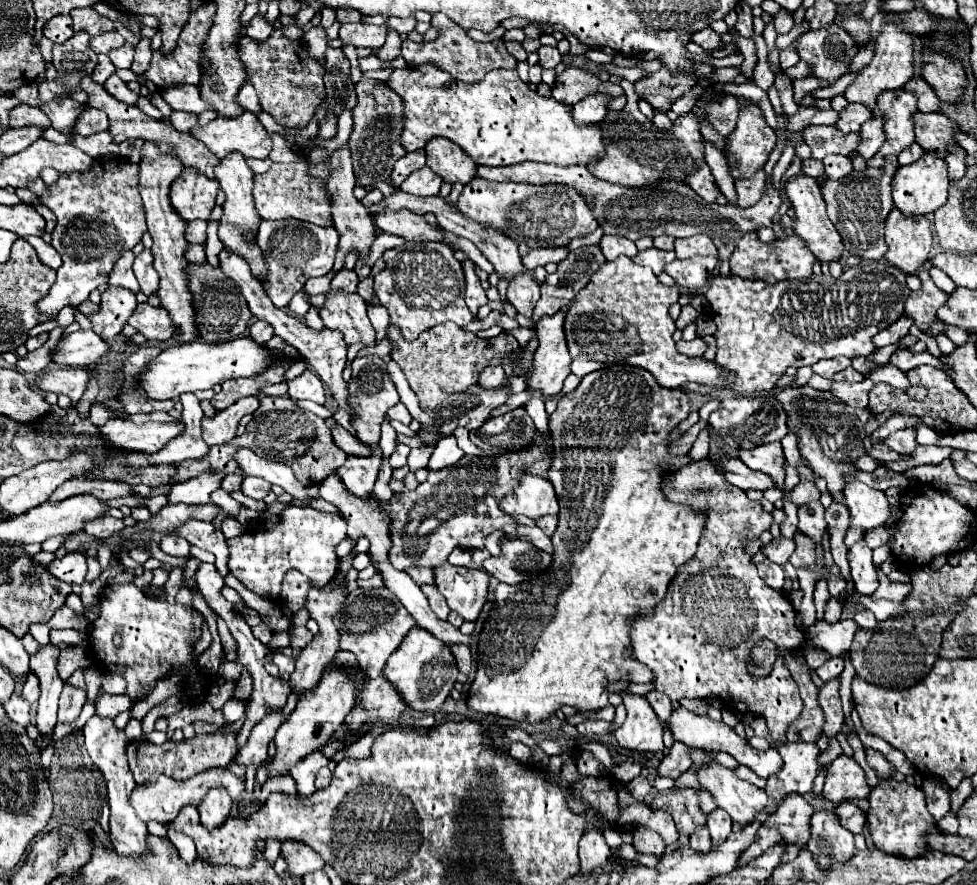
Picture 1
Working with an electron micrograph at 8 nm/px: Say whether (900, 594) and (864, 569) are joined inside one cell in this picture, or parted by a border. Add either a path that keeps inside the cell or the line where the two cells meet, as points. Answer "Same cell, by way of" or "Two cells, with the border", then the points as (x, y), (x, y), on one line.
Two cells, with the border (871, 595), (878, 589), (879, 584), (877, 570), (875, 569), (875, 566)

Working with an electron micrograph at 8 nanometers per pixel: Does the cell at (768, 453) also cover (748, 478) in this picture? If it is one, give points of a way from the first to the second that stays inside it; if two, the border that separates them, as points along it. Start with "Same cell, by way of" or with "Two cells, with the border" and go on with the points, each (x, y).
Two cells, with the border (738, 457), (748, 468), (759, 471), (759, 473), (769, 474), (775, 482), (775, 487)

